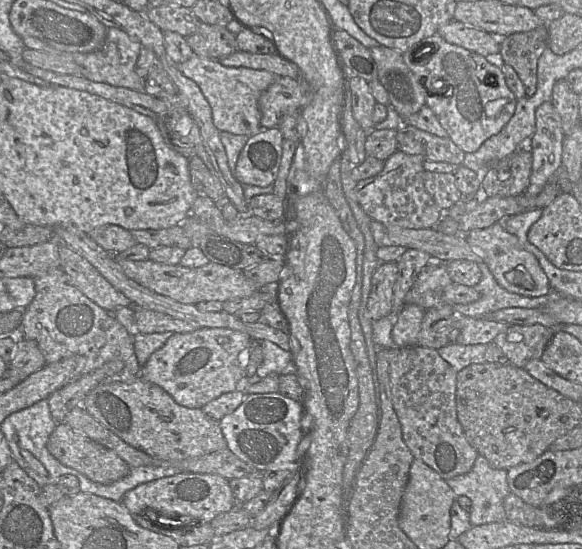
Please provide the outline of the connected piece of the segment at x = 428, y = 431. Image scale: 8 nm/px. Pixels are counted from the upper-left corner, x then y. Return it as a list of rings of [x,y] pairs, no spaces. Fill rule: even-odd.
[[[420,345],[410,346],[410,347],[394,347],[387,349],[385,352],[385,358],[389,362],[389,375],[391,382],[391,392],[392,392],[392,402],[394,410],[398,416],[399,422],[402,428],[402,437],[410,451],[412,452],[414,458],[422,460],[426,465],[431,467],[435,472],[437,472],[444,480],[451,479],[453,477],[463,475],[468,473],[478,456],[477,451],[468,442],[462,426],[457,418],[456,413],[456,382],[457,382],[457,372],[454,368],[440,357],[436,349],[431,349],[428,347],[423,347]]]

